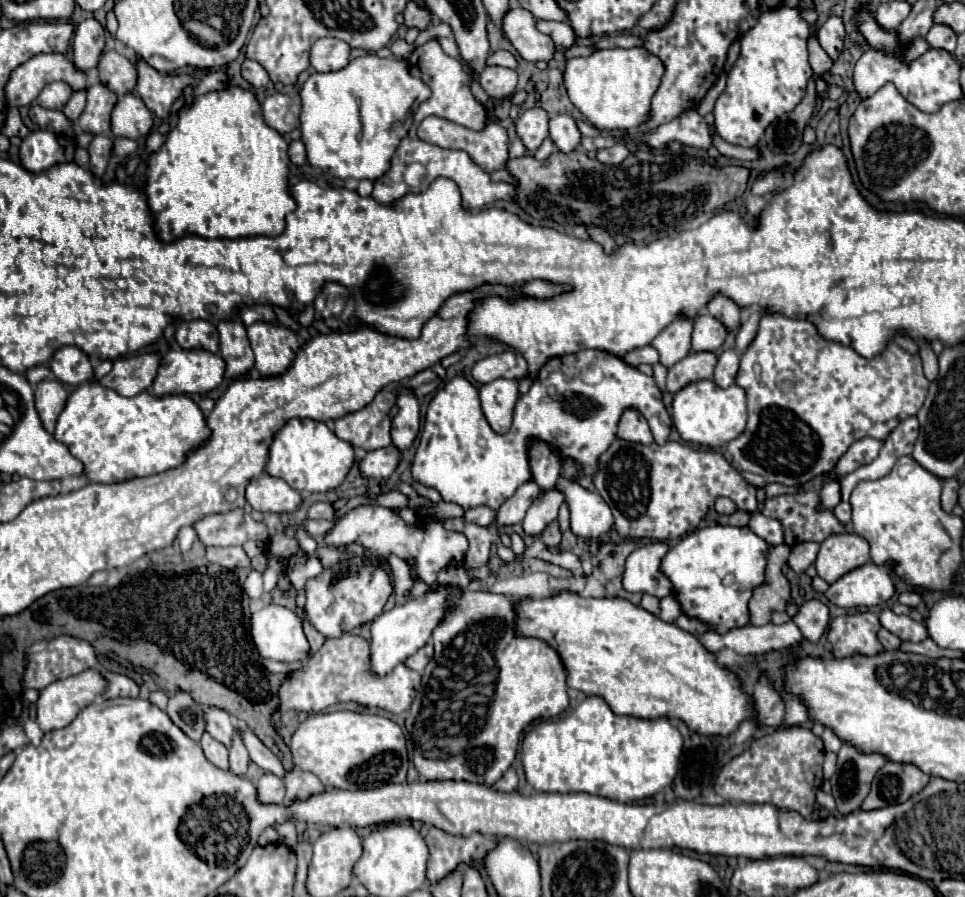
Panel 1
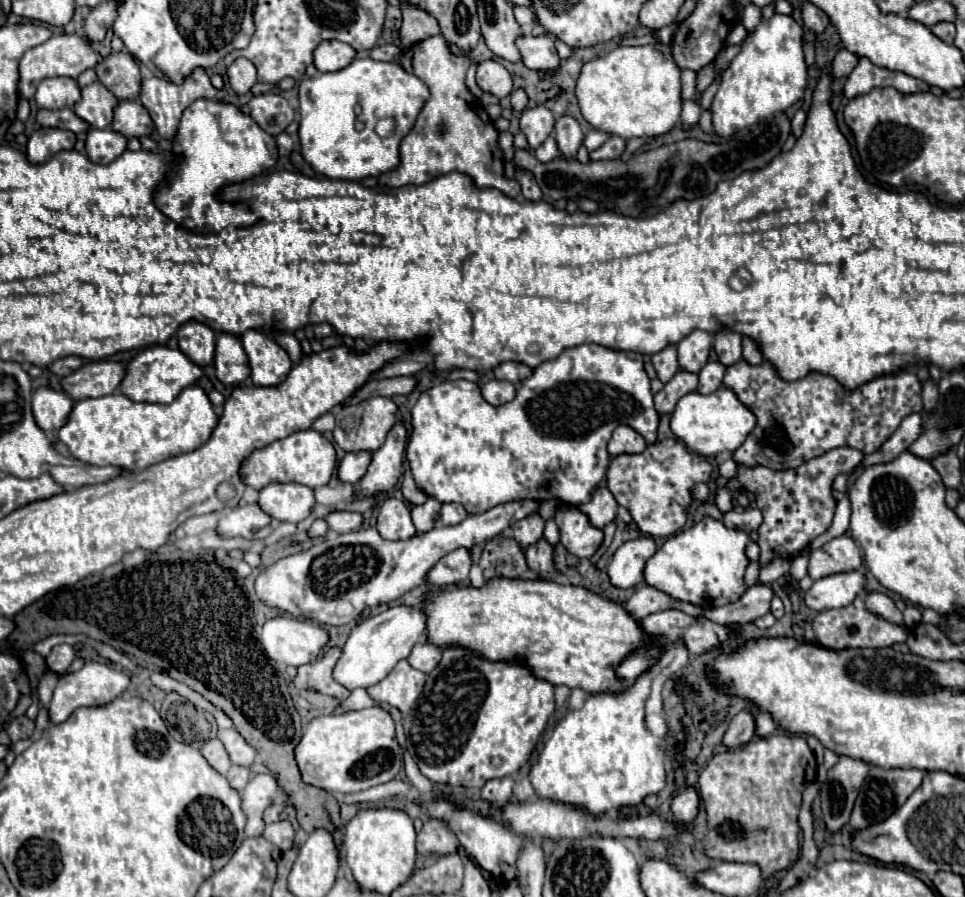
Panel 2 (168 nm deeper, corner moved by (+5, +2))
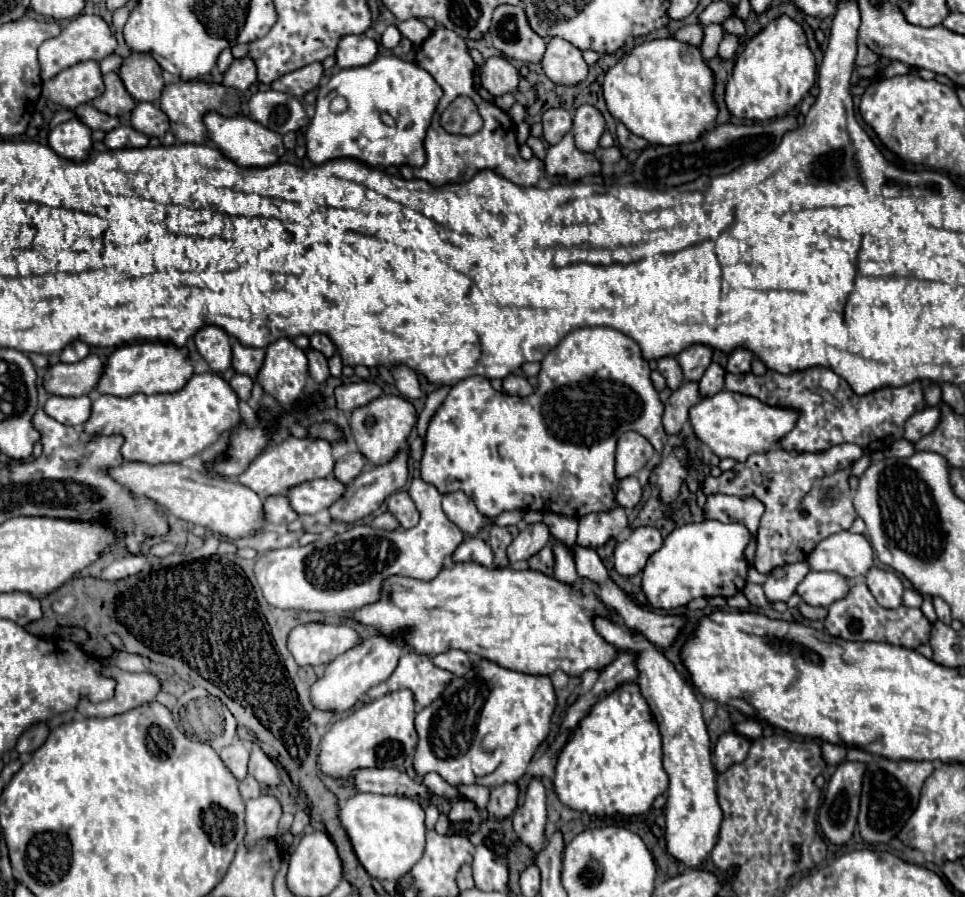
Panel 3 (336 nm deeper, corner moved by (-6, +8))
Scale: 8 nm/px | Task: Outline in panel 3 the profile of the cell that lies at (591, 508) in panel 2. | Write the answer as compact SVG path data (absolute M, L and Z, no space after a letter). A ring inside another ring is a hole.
M627 476L617 484L615 502L619 506L623 506L623 508L635 508L639 504L639 500L641 500L641 494L643 494L643 488L637 482L637 478L635 476Z

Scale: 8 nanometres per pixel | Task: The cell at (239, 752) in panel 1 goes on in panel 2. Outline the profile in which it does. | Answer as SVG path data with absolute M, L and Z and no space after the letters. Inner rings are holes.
M232 766L226 778L228 778L228 782L230 782L230 786L234 790L242 792L244 786L246 786L246 782L250 780L250 770L248 768L242 768L242 766Z

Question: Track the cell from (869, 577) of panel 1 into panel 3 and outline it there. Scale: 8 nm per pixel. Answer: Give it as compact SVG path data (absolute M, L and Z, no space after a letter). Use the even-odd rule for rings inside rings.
M809 572L797 586L797 594L811 606L829 606L849 594L849 580L837 572Z

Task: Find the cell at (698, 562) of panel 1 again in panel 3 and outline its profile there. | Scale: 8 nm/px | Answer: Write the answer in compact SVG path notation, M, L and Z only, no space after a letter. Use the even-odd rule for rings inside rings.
M703 520L675 528L643 568L643 592L653 608L673 610L689 600L705 596L731 598L747 584L745 548L751 532L743 524L723 524L719 520Z

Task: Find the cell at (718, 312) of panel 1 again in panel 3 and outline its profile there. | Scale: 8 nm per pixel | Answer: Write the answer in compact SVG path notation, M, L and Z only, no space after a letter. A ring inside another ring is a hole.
M737 346L737 348L729 354L727 372L731 372L731 374L749 372L749 370L751 370L751 358L753 358L753 354L751 354L745 346Z

